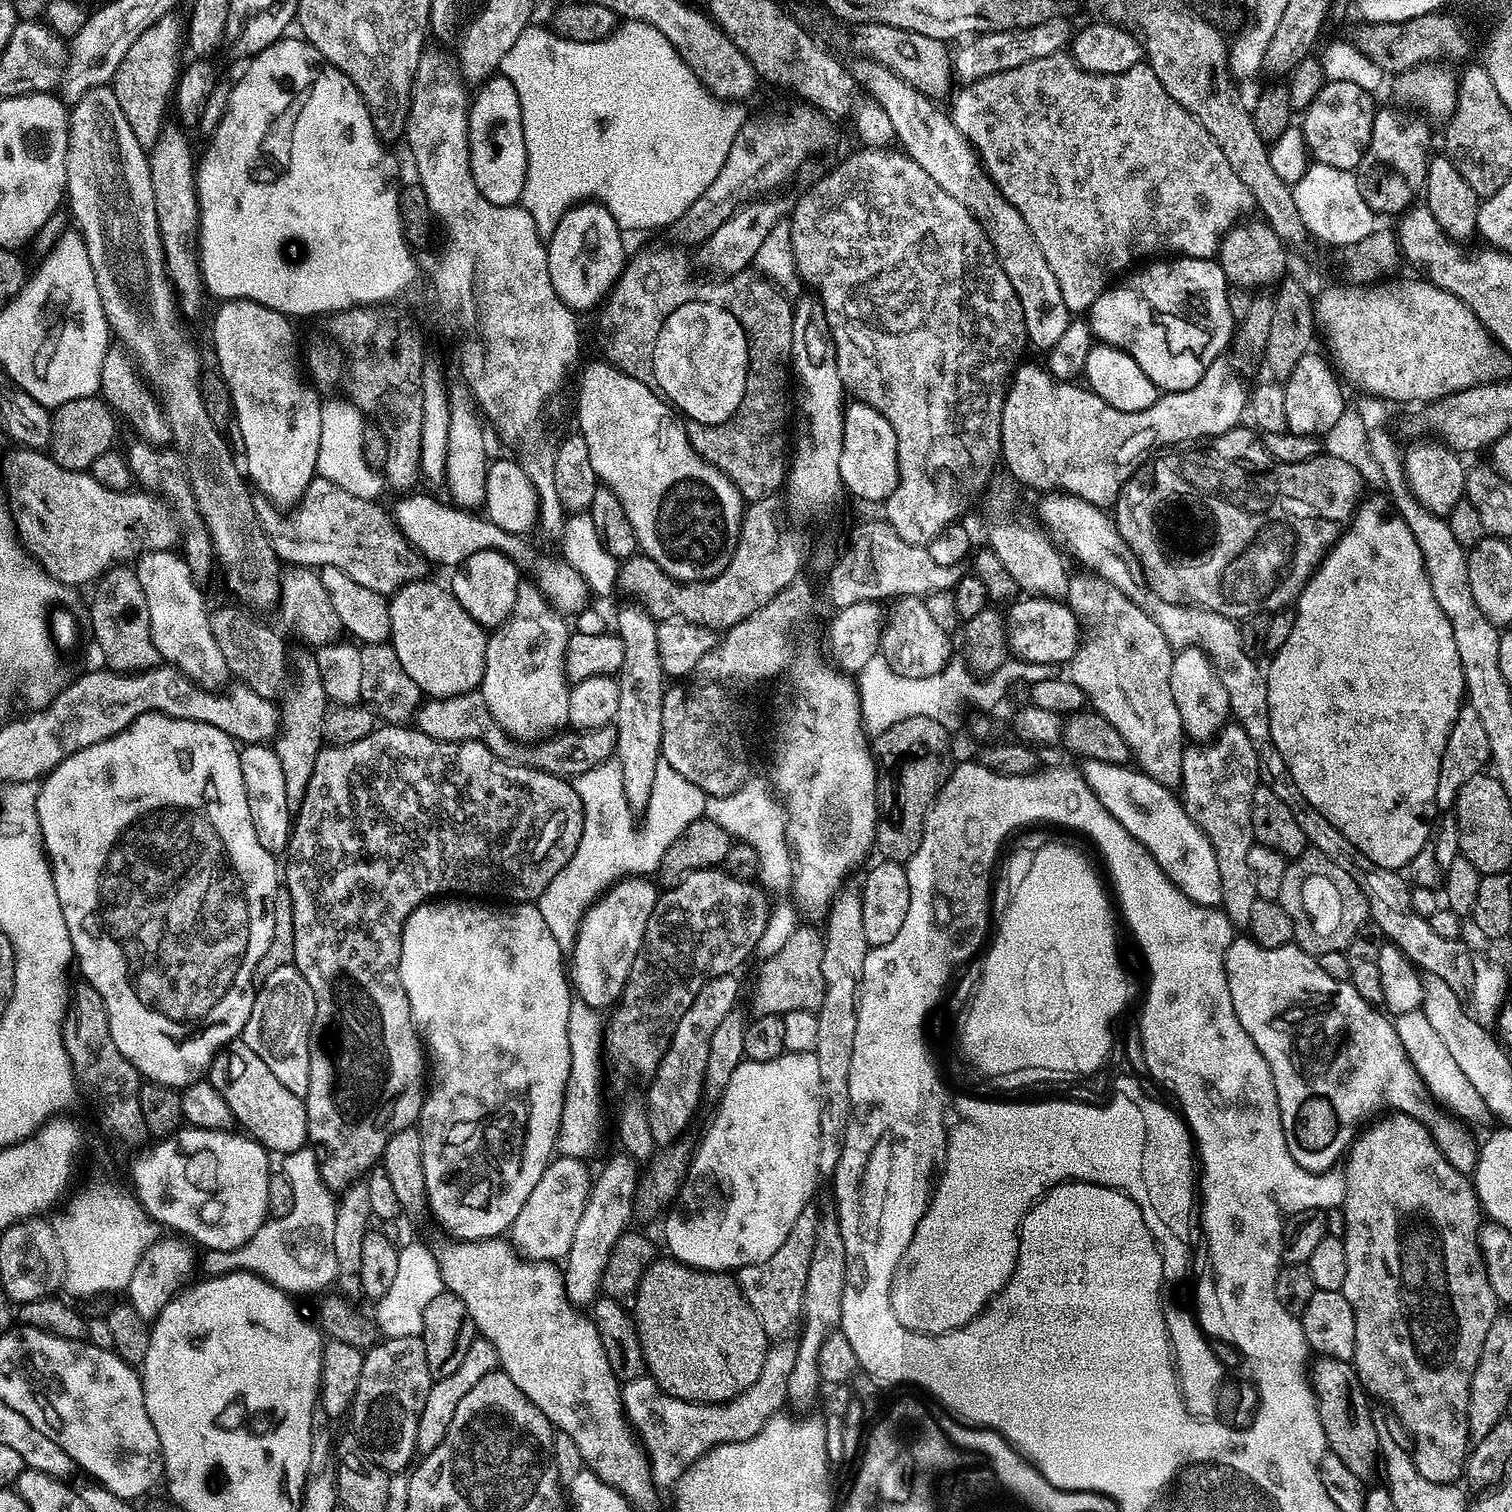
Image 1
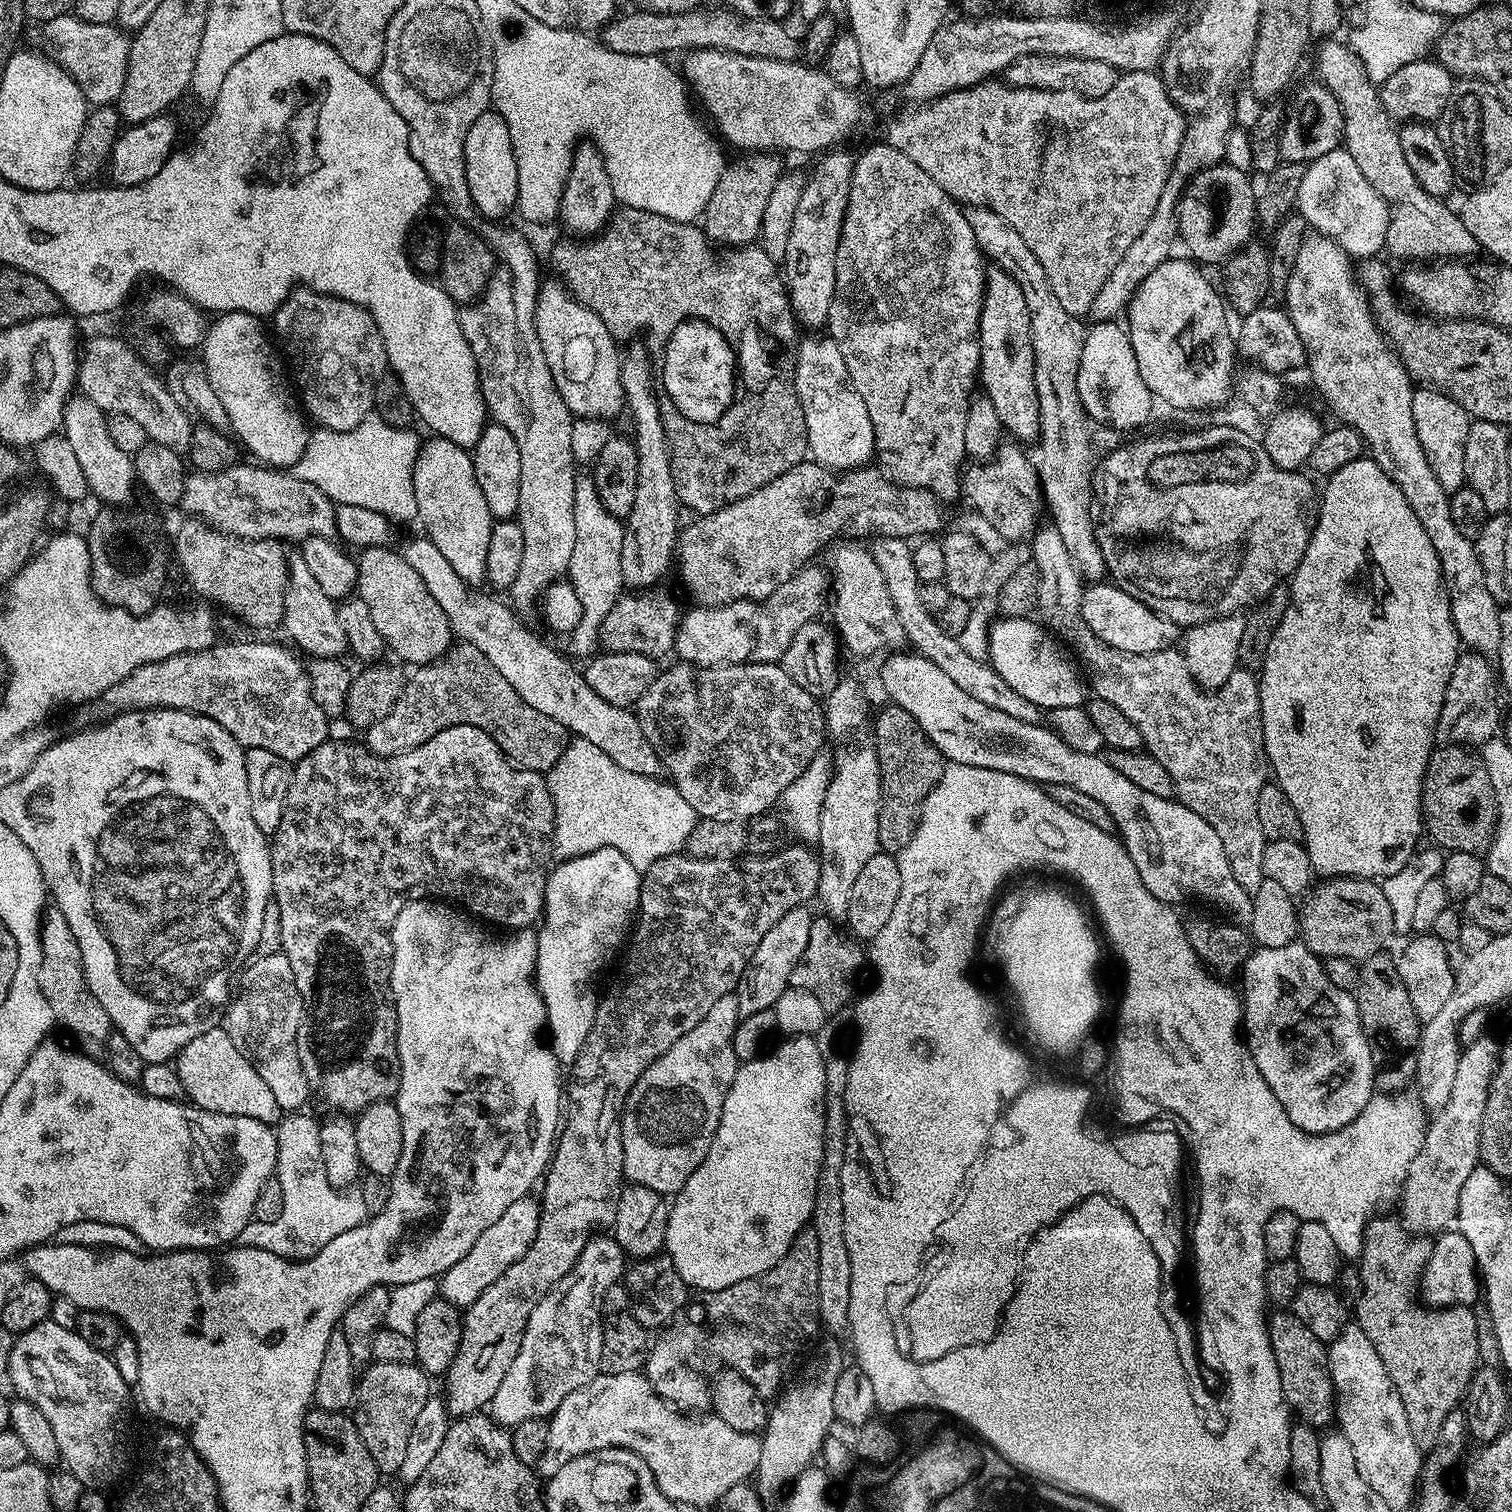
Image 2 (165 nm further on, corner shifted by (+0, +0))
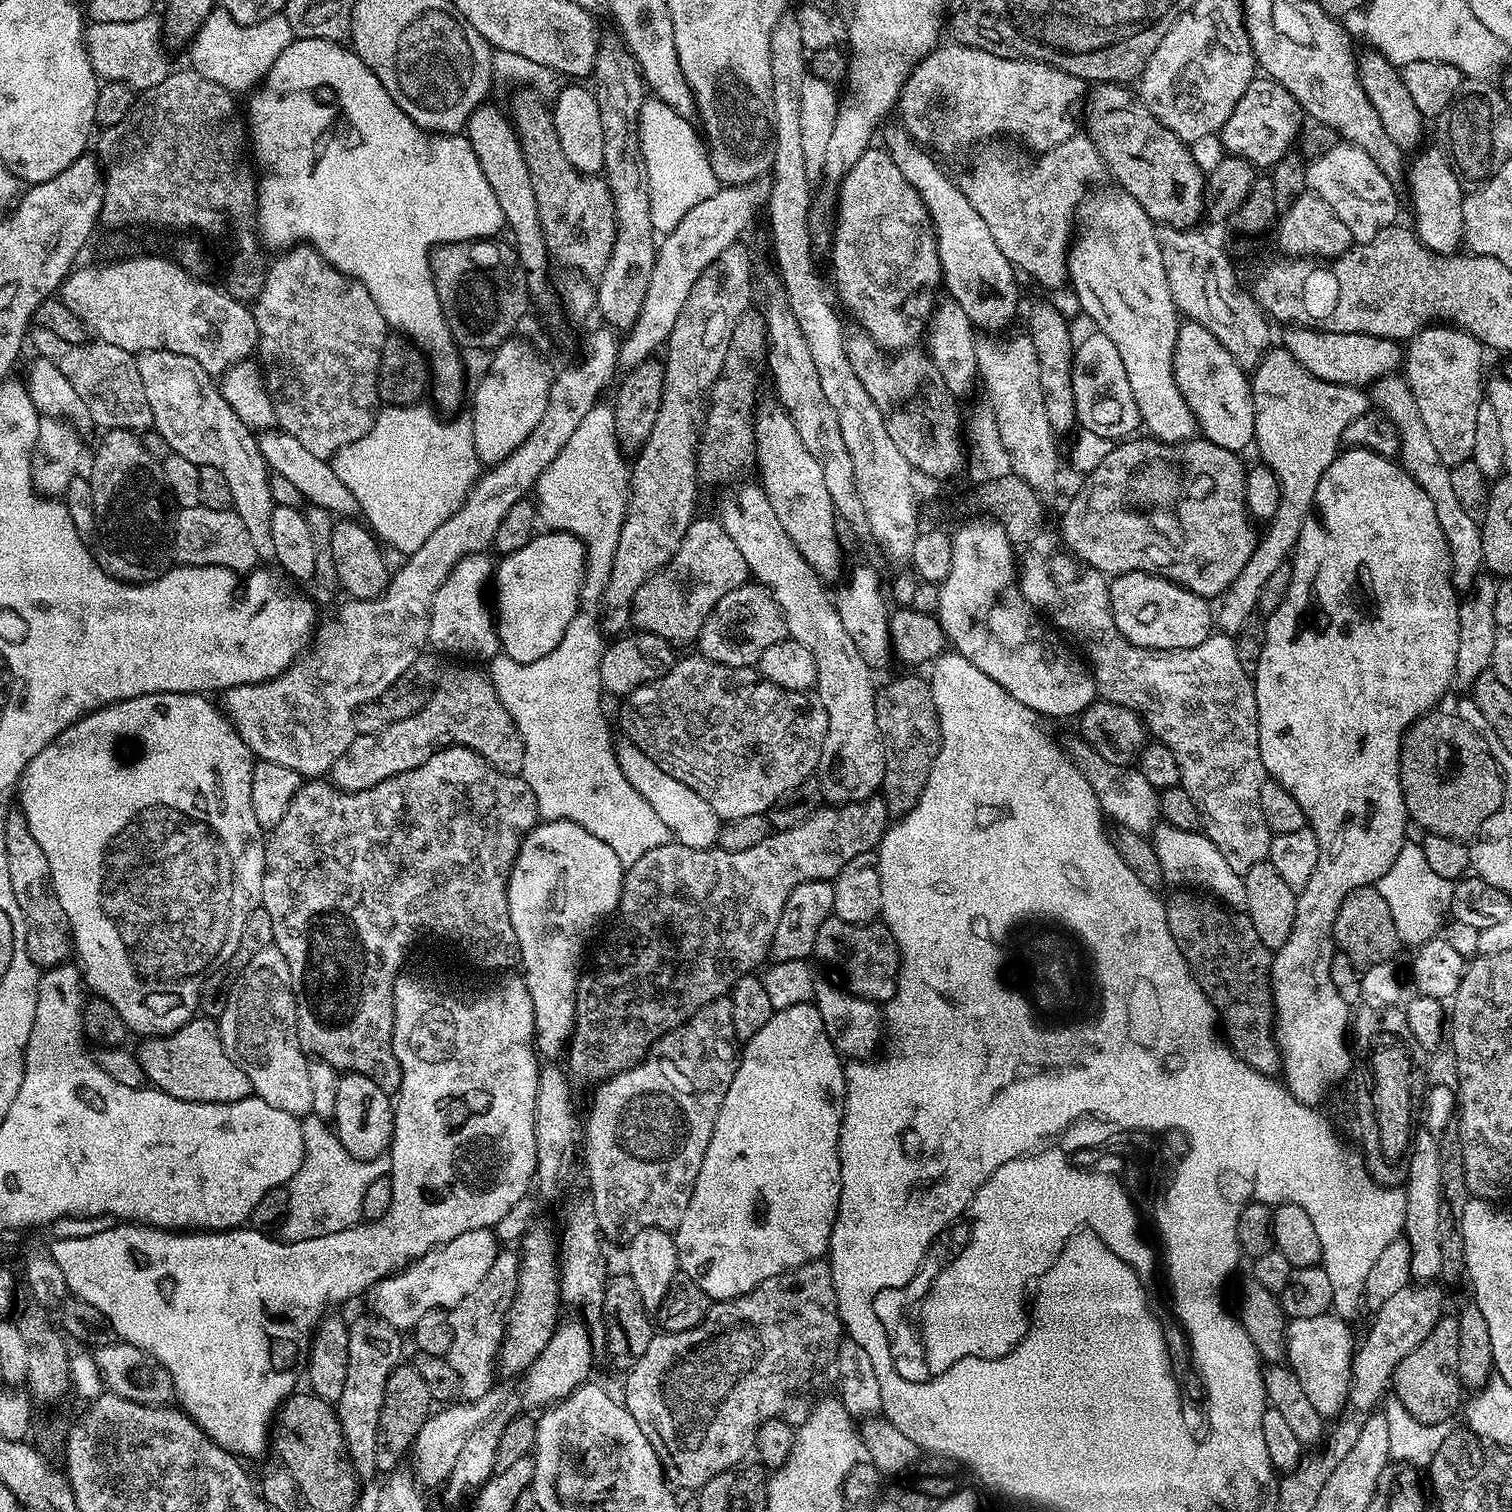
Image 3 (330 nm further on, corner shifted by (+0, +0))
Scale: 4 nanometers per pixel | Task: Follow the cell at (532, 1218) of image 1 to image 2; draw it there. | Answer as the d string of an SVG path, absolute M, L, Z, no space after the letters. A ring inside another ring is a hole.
M525 1198L511 1204L503 1212L502 1218L494 1221L479 1236L478 1242L470 1246L470 1254L466 1254L462 1262L454 1262L454 1266L450 1266L450 1270L439 1277L439 1295L458 1309L469 1308L478 1294L482 1294L482 1290L490 1286L490 1282L498 1282L498 1278L502 1278L502 1274L506 1274L506 1270L514 1266L514 1262L518 1262L518 1258L526 1254L526 1250L530 1250L530 1242L534 1242L539 1221L540 1206L535 1199L532 1201L532 1198Z

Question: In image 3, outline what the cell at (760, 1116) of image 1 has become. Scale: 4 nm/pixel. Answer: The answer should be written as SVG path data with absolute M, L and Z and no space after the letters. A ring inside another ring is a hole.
M812 1002L790 1006L781 1012L773 1011L772 1017L766 1022L766 1026L762 1026L762 1030L758 1030L758 1034L754 1034L754 1038L750 1038L743 1045L742 1055L739 1057L736 1073L734 1074L734 1082L730 1082L730 1090L726 1090L726 1098L722 1098L722 1106L718 1110L718 1118L714 1122L714 1134L710 1134L710 1146L706 1146L706 1158L702 1158L702 1170L698 1170L698 1178L694 1182L694 1190L690 1194L690 1206L686 1206L686 1214L682 1214L682 1222L674 1229L676 1253L680 1259L679 1271L691 1278L707 1294L709 1301L719 1302L721 1300L738 1298L742 1294L754 1290L762 1282L766 1282L766 1278L774 1278L778 1274L789 1272L791 1268L797 1268L811 1260L819 1260L827 1253L830 1234L834 1230L834 1222L840 1209L840 1191L842 1190L842 1174L840 1173L840 1119L844 1116L844 1066L845 1061L824 1032L822 1014L818 1014L816 1005Z

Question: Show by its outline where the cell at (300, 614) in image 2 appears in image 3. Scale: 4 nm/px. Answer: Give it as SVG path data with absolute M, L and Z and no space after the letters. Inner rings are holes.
M166 350L141 352L136 356L136 366L142 378L142 390L146 390L146 402L150 403L152 428L166 438L175 455L190 458L190 462L199 467L212 466L226 478L233 495L232 508L238 518L242 518L246 530L250 530L250 542L254 542L257 557L261 561L271 561L275 552L274 542L270 538L270 514L274 507L270 490L270 469L262 458L260 445L253 431L240 421L238 414L234 414L234 410L221 394L215 377L204 370L197 359Z

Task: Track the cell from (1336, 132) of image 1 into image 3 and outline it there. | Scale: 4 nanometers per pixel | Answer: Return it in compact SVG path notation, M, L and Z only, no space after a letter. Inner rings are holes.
M1257 78L1246 86L1246 94L1238 98L1238 106L1226 118L1218 133L1227 155L1240 156L1257 169L1271 169L1287 152L1293 151L1302 131L1300 103L1277 80Z

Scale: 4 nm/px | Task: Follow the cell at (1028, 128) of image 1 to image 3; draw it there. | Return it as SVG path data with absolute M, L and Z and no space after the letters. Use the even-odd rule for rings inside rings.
M1087 134L1072 136L1049 152L1039 153L1035 159L1036 164L1019 164L1012 156L980 156L976 165L969 170L968 177L962 180L962 187L966 198L970 198L970 206L982 214L986 226L990 226L994 243L998 245L998 250L1002 250L1002 254L1006 254L1012 267L1023 275L1025 272L1033 276L1046 288L1060 290L1068 280L1068 250L1074 236L1074 217L1078 205L1085 199L1086 189L1095 185L1095 180L1100 175L1104 176L1106 169L1094 142Z

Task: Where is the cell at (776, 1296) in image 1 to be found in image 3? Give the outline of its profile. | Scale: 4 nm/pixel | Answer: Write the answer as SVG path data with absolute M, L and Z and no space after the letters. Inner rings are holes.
M824 1258L811 1260L802 1266L791 1268L789 1272L783 1272L774 1278L766 1278L766 1282L762 1282L757 1288L738 1298L713 1303L703 1322L690 1330L661 1331L659 1334L653 1335L650 1346L646 1346L646 1354L642 1354L642 1358L638 1358L636 1365L627 1373L628 1381L624 1384L622 1403L630 1410L630 1414L634 1414L634 1422L638 1422L642 1434L646 1434L646 1438L650 1438L650 1446L654 1446L654 1454L658 1454L658 1462L664 1467L664 1478L669 1485L676 1490L681 1490L680 1488L699 1490L704 1488L706 1482L710 1482L710 1478L714 1478L719 1472L735 1469L741 1462L749 1459L749 1457L747 1458L748 1451L751 1453L756 1447L756 1431L767 1420L784 1420L787 1424L798 1426L811 1414L817 1401L827 1393L824 1391L835 1385L836 1373L833 1369L836 1367L841 1339L842 1325L832 1281L832 1265Z

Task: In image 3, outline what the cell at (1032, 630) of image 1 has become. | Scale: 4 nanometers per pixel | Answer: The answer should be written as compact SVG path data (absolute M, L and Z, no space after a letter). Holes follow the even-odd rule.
M1127 572L1121 576L1111 577L1108 585L1110 610L1114 616L1114 626L1130 643L1139 648L1154 650L1174 650L1175 648L1193 648L1214 632L1214 608L1205 597L1194 594L1188 588L1180 588L1161 576L1151 576L1148 572Z

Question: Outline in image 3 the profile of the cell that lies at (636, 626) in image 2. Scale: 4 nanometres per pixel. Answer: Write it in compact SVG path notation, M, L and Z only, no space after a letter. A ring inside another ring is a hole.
M693 519L672 561L640 587L632 603L631 623L639 631L654 634L673 646L691 640L693 643L713 606L730 590L741 588L750 580L746 558L742 558L738 546L734 546L734 538L726 534L719 519L700 519Z

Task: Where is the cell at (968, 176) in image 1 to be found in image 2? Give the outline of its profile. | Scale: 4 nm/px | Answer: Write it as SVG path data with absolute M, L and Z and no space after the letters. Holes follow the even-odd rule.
M971 206L964 208L964 216L970 222L970 226L974 230L974 238L976 245L984 253L985 257L995 267L1001 268L1006 274L1010 274L1010 278L1014 278L1014 282L1018 282L1018 286L1022 286L1022 294L1026 298L1026 306L1030 310L1030 334L1034 342L1034 386L1038 394L1038 410L1040 411L1040 435L1038 437L1038 445L1040 444L1040 460L1038 459L1038 471L1040 474L1040 484L1042 487L1042 498L1046 503L1046 508L1052 511L1051 523L1058 530L1058 534L1062 534L1062 543L1066 546L1066 550L1070 554L1070 558L1075 562L1076 569L1080 571L1081 577L1088 582L1100 582L1105 579L1106 569L1104 567L1104 559L1102 558L1102 550L1096 541L1096 530L1098 527L1097 521L1094 519L1094 512L1092 516L1092 480L1094 484L1094 472L1092 476L1092 440L1088 437L1088 427L1090 421L1088 413L1085 412L1082 406L1082 398L1078 394L1078 366L1082 362L1082 346L1084 345L1084 333L1086 331L1081 317L1071 316L1066 314L1066 310L1062 310L1062 306L1058 302L1058 298L1054 298L1054 290L1050 290L1050 282L1046 278L1046 270L1042 270L1042 262L1038 262L1038 258L1034 258L1034 250L1030 250L1030 246L1026 246L1026 242L1022 242L1022 234L1015 232L1002 218L998 218L998 214L994 214L988 208L974 208Z

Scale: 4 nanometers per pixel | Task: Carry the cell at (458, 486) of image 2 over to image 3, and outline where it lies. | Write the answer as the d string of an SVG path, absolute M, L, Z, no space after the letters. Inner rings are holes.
M485 553L464 556L439 587L431 606L429 645L450 654L474 656L483 662L491 661L501 651L495 617L486 606L484 588L491 581L494 566Z

